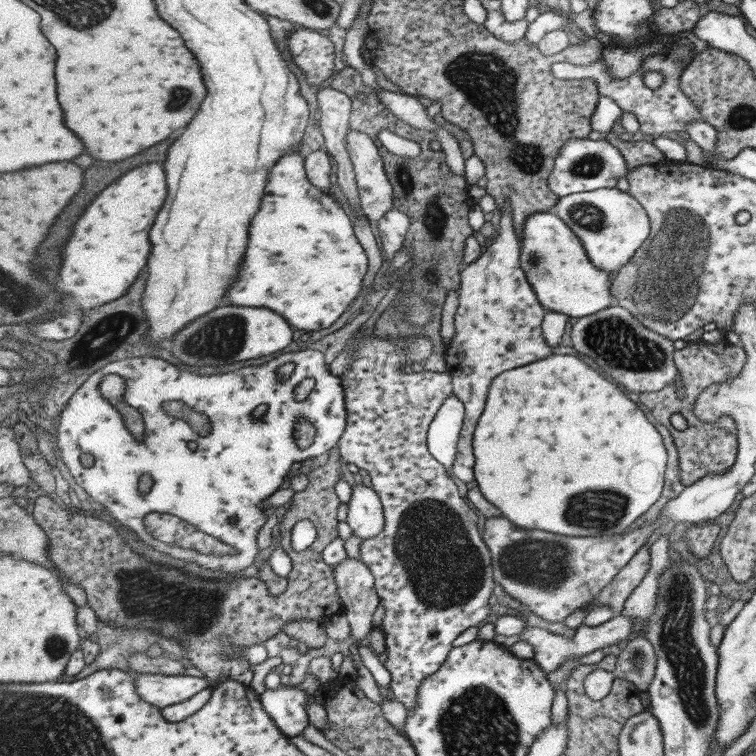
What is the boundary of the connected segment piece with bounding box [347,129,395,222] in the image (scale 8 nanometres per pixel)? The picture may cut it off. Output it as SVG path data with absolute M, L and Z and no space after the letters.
M349 130L347 134L347 146L354 164L356 181L360 192L362 207L366 214L367 221L380 221L391 209L394 208L395 188L389 180L386 172L384 159L381 157L379 148L372 142L372 139L365 133L357 130Z

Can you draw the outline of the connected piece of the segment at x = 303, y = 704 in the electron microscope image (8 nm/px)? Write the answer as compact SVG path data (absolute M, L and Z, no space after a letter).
M286 685L277 690L266 689L260 698L267 714L271 715L282 732L290 737L297 737L311 724L307 716L309 700L325 706L328 699L328 685L322 685L313 694L301 690L298 685Z

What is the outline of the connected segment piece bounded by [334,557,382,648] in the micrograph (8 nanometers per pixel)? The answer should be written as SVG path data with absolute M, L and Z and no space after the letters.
M349 557L334 566L334 575L338 597L344 604L343 614L351 625L353 641L360 648L361 642L372 632L373 614L379 604L382 605L375 575L361 558Z

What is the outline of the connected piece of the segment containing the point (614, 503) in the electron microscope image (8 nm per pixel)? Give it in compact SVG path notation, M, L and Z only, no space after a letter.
M551 356L543 362L535 362L531 366L521 366L515 370L507 370L507 374L501 374L491 384L491 394L487 398L487 410L483 412L483 418L479 420L477 432L475 432L475 456L479 458L475 466L475 476L479 488L487 496L489 502L493 502L497 508L501 508L505 518L511 518L517 526L523 528L537 528L567 534L567 536L594 537L597 535L618 535L629 530L630 526L646 514L655 502L663 496L663 484L665 484L665 470L667 470L667 448L663 444L661 432L647 420L645 412L639 410L639 406L625 396L625 392L609 382L605 376L595 372L589 364L579 360L577 356Z

